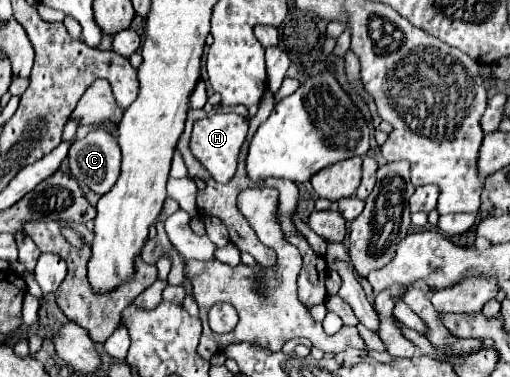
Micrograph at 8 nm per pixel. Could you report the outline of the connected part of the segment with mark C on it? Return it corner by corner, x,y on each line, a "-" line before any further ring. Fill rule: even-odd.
92,130
68,150
70,176
84,182
98,196
106,194
120,176
120,150
112,134

